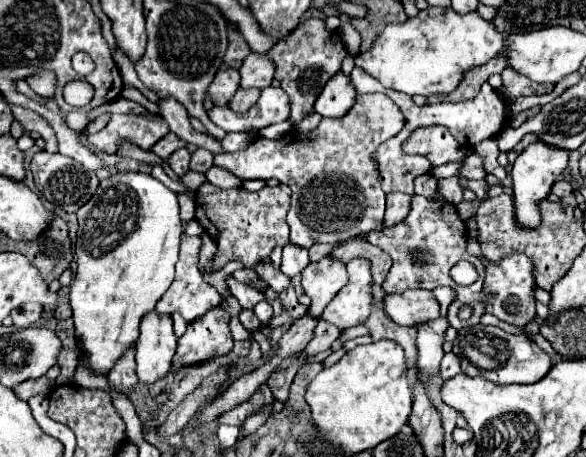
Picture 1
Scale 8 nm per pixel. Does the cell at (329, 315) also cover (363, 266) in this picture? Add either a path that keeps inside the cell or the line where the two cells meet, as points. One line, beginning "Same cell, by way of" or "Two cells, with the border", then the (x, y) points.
Same cell, by way of (353, 297)

